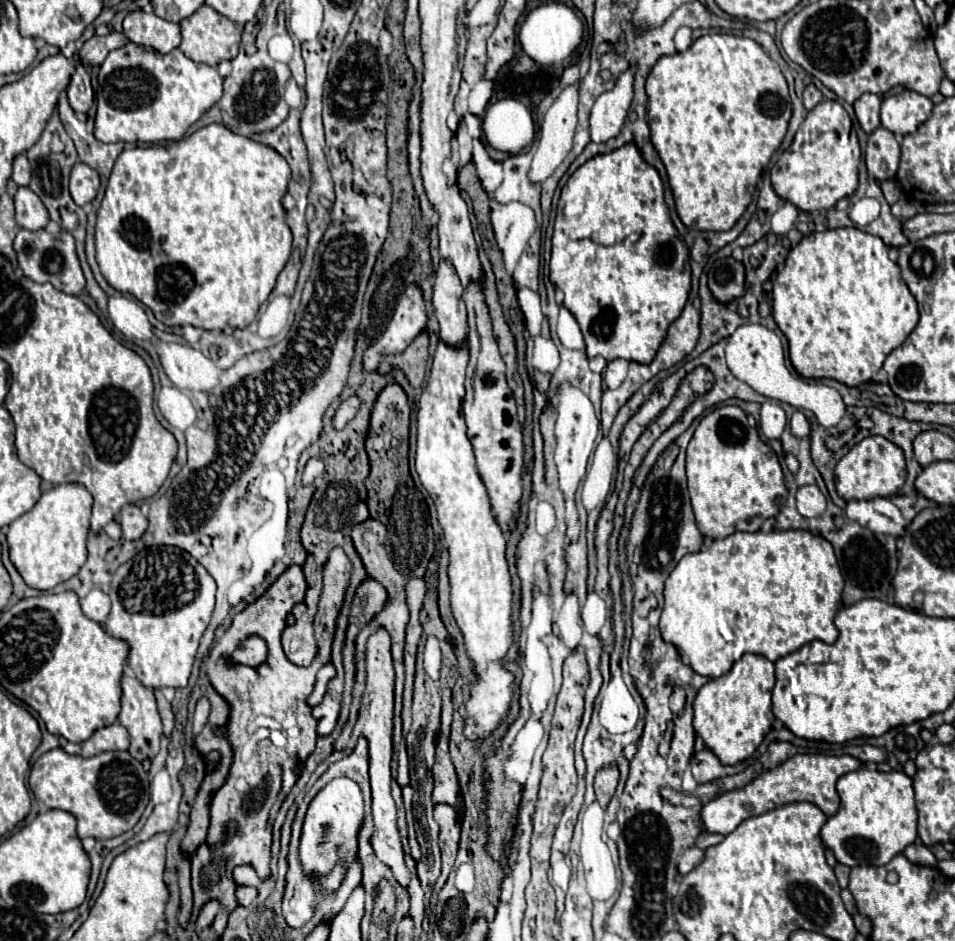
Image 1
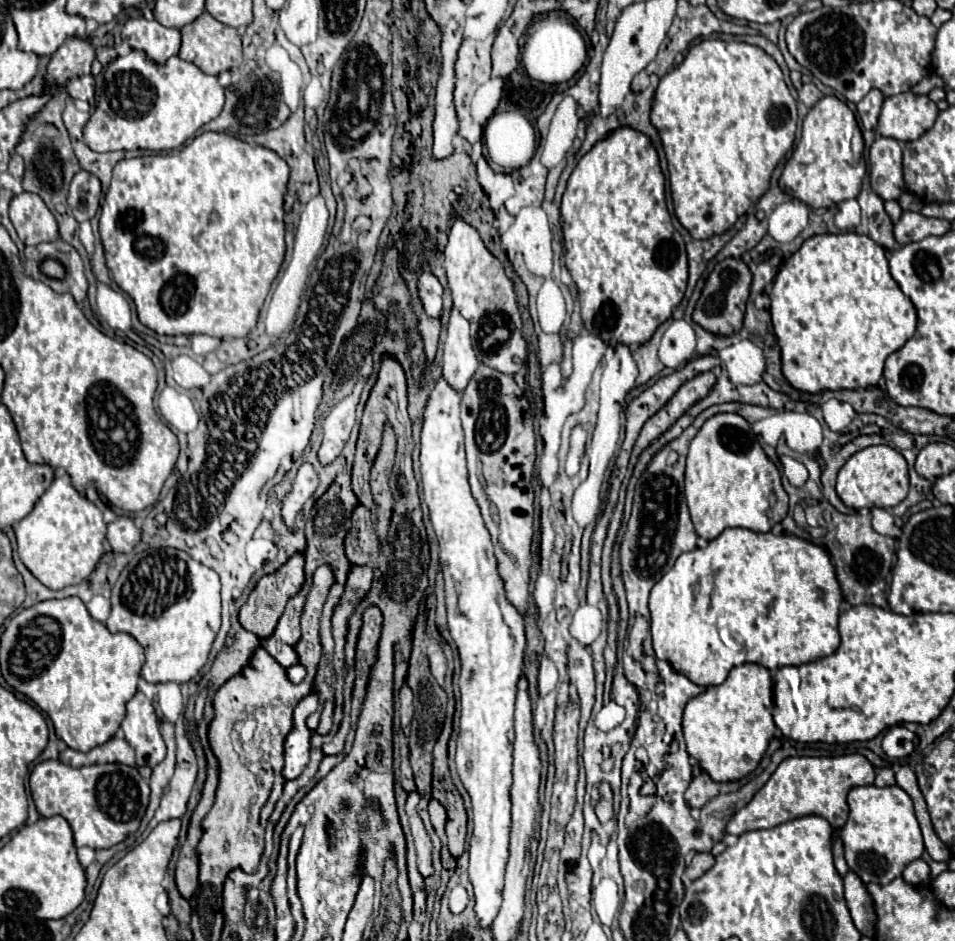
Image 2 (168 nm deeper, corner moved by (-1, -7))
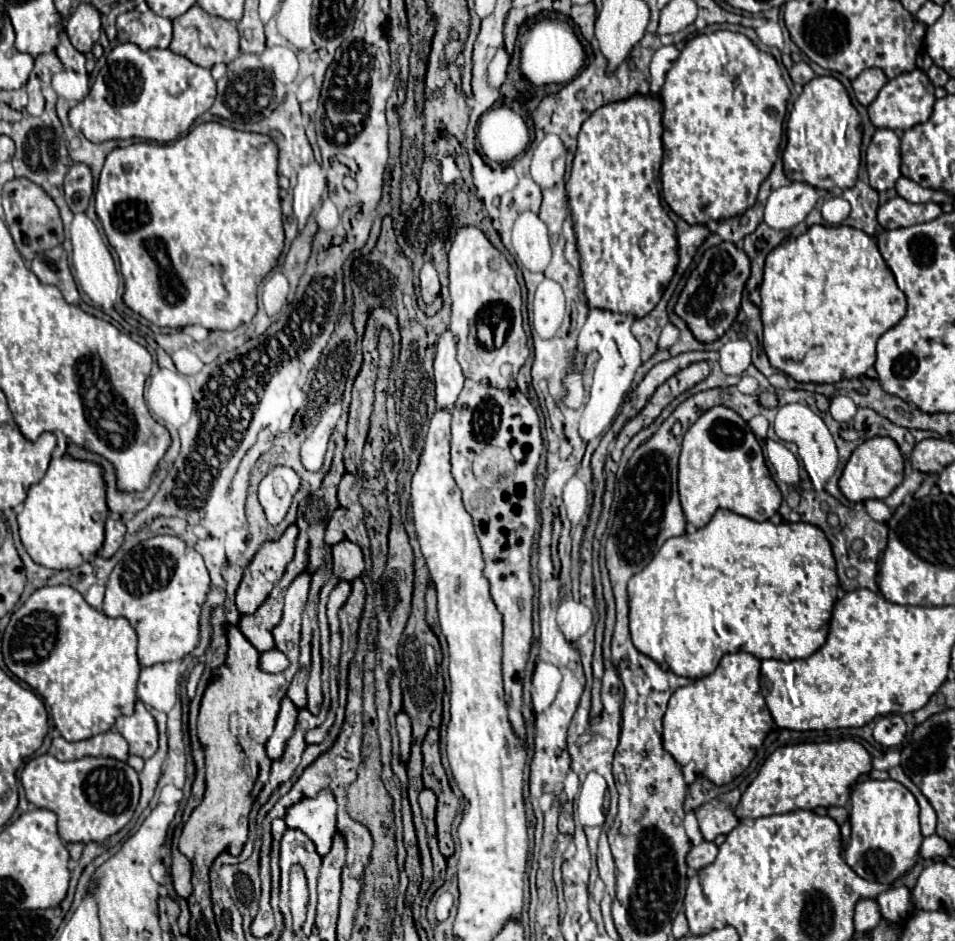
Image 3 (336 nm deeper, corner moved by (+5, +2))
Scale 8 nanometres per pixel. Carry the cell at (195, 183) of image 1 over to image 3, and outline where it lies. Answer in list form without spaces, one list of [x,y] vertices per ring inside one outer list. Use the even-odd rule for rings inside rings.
[[[220,123],[196,125],[182,139],[166,145],[154,143],[134,143],[126,149],[114,149],[104,163],[96,189],[96,213],[104,227],[104,233],[118,253],[120,271],[124,277],[124,303],[150,323],[158,327],[186,327],[202,325],[206,329],[234,331],[242,323],[250,323],[256,315],[256,291],[262,279],[276,267],[284,245],[282,229],[282,209],[280,209],[280,187],[278,187],[278,147],[268,135],[236,131]]]

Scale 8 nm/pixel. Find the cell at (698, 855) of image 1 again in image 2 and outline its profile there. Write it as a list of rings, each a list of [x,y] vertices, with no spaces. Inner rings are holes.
[[[706,852],[696,854],[696,856],[692,858],[692,862],[690,862],[690,866],[686,868],[686,876],[688,876],[690,880],[696,880],[696,878],[700,878],[706,870],[710,870],[712,866],[714,866],[714,856],[712,856],[712,854],[706,854]]]

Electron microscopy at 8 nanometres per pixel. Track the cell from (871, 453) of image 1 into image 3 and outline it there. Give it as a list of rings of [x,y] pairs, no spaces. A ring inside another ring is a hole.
[[[872,437],[858,445],[848,459],[842,477],[840,491],[850,501],[866,501],[866,499],[886,499],[904,477],[904,457],[892,437]]]

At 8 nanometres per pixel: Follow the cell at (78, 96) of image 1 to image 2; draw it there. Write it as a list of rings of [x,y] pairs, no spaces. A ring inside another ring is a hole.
[[[78,78],[74,82],[68,82],[66,84],[68,88],[68,94],[70,98],[76,98],[76,100],[86,100],[90,104],[94,104],[94,80],[92,78]]]

